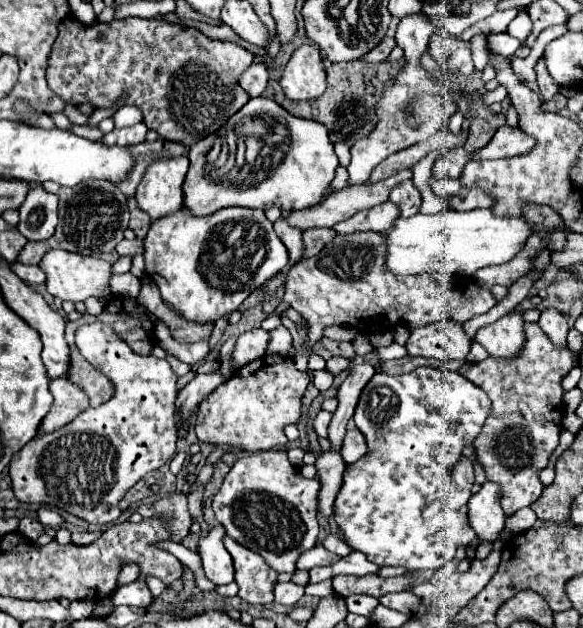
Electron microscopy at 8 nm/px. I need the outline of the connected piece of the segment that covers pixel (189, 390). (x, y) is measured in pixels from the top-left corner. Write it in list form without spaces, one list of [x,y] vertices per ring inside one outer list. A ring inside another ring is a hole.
[[[219,365],[219,369],[215,369],[215,371],[209,373],[209,375],[195,375],[195,379],[183,387],[183,391],[181,391],[179,397],[177,397],[177,407],[181,409],[181,419],[183,419],[183,427],[181,427],[179,435],[183,435],[185,429],[187,429],[187,417],[189,417],[189,413],[191,413],[191,409],[197,409],[199,403],[201,403],[211,391],[215,391],[225,379],[227,379],[227,377],[221,373],[221,365]]]

